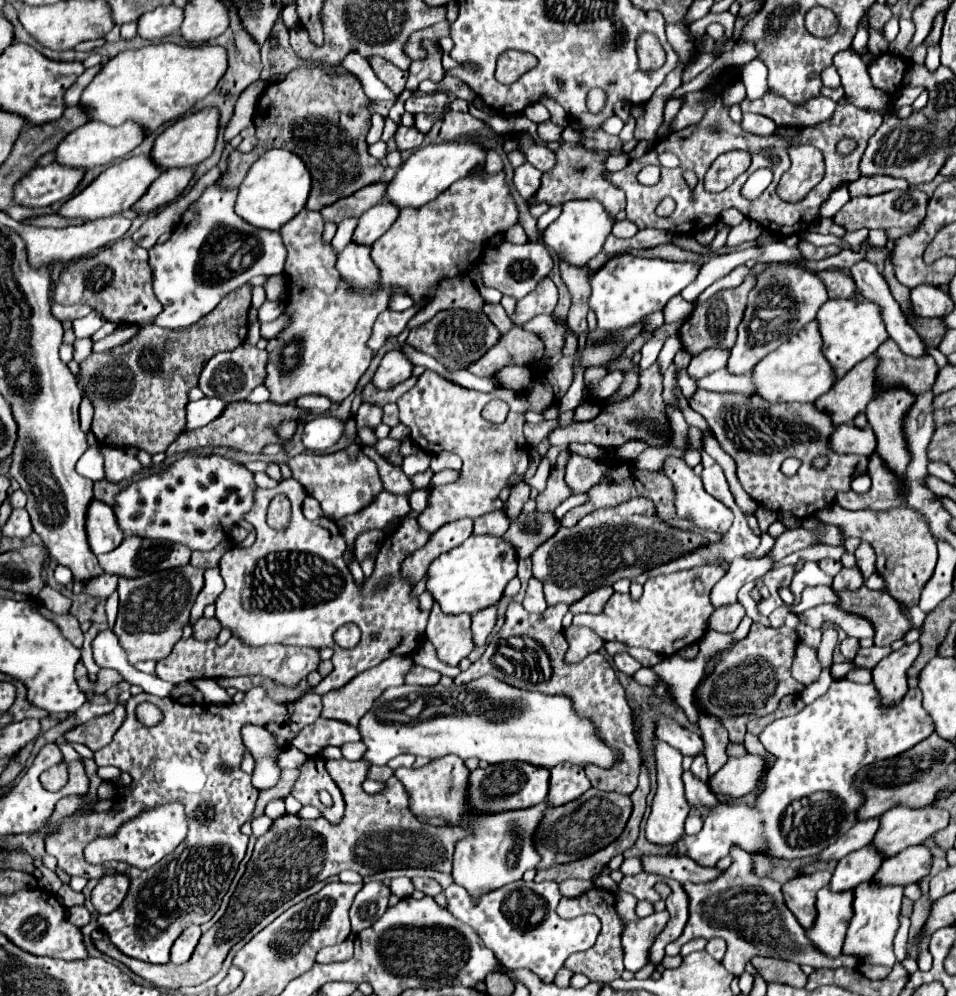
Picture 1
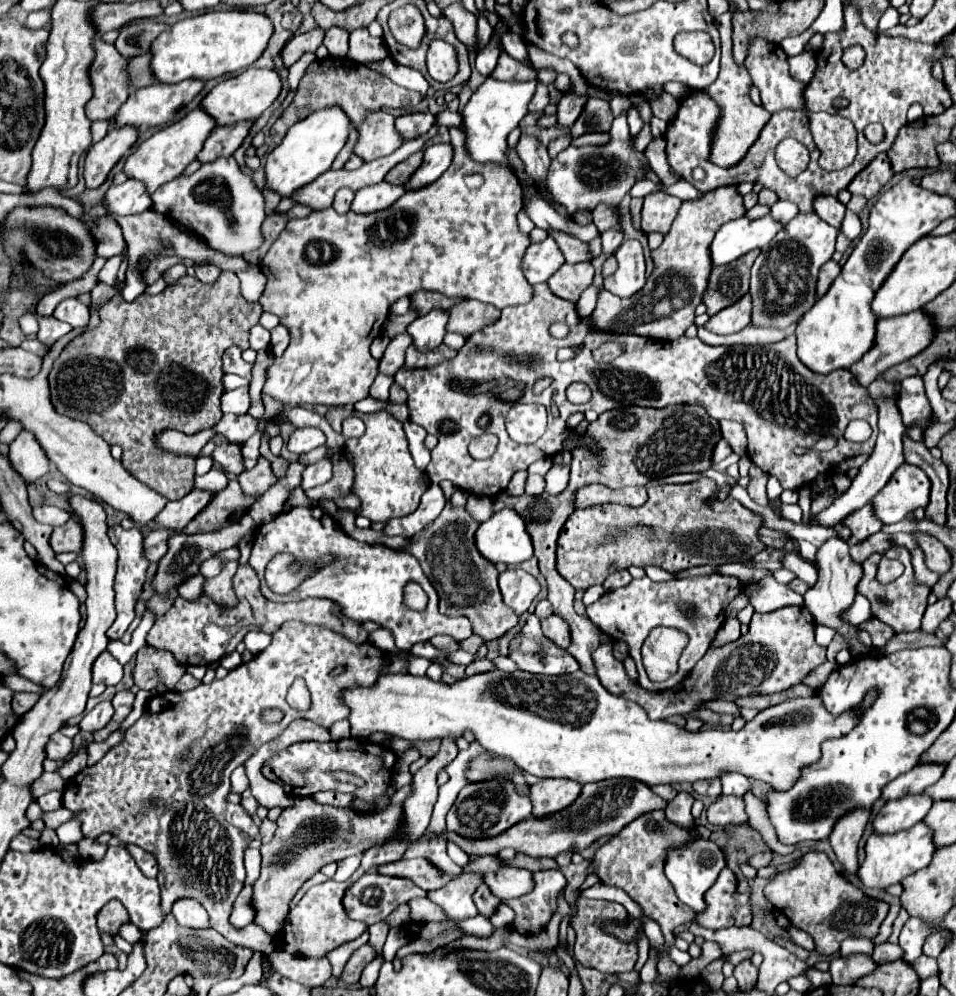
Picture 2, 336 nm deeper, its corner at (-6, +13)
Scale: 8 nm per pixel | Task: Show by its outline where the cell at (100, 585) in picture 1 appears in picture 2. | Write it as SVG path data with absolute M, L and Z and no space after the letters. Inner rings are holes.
M158 527L150 535L144 537L144 555L146 555L146 559L150 559L150 573L156 571L158 561L162 559L162 555L166 555L166 551L168 551L168 537L172 533L174 533L172 529Z

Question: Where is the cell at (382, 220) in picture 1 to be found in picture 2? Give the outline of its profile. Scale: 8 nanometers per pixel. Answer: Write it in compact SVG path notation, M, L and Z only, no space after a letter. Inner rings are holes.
M436 143L436 145L430 145L426 147L424 151L424 163L420 165L420 169L412 175L412 181L406 187L408 189L420 189L422 185L428 185L432 181L436 181L452 163L452 155L454 155L454 149L452 145L444 145L444 143Z

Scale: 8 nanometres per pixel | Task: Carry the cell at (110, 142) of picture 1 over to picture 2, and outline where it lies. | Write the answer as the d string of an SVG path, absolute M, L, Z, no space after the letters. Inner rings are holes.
M186 79L182 83L154 83L150 87L142 87L136 89L130 99L120 107L118 115L116 115L116 125L134 125L138 129L148 129L148 127L158 127L158 125L166 125L170 123L176 113L188 105L200 91L204 89L204 81L202 79Z

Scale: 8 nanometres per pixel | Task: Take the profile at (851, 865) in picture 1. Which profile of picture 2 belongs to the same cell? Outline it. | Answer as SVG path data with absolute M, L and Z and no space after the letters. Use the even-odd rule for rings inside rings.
M926 793L904 795L900 799L888 801L880 813L874 817L874 829L882 833L894 833L910 829L914 823L922 821L932 807L932 799Z

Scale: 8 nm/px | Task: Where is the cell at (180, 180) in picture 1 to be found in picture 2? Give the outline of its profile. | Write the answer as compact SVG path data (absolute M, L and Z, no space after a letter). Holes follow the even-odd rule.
M238 121L238 123L232 123L232 125L216 127L210 133L210 137L206 139L204 149L200 151L198 159L202 163L208 163L208 161L214 161L218 157L232 155L244 143L244 139L248 137L252 125L254 125L254 121Z

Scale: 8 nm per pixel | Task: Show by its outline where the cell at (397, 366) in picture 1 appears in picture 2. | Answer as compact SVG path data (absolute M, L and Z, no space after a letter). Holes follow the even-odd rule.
M432 309L424 317L414 319L408 325L408 331L414 339L414 345L420 351L430 351L444 341L446 323L448 323L448 311L446 309Z

